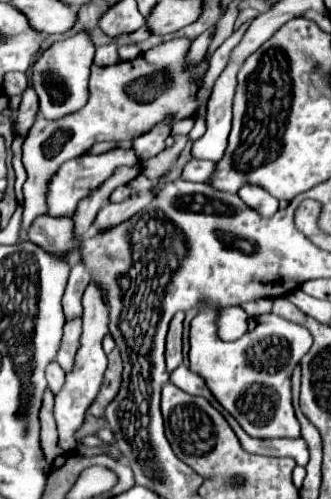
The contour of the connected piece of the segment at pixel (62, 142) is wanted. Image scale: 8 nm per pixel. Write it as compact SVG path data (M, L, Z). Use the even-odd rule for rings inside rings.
M173 38L155 46L153 50L143 52L135 60L117 62L113 66L93 66L89 80L89 100L81 110L55 122L45 122L43 116L35 118L23 142L23 166L27 170L27 180L23 184L25 200L19 234L21 238L27 238L31 222L47 212L47 182L63 162L85 154L95 142L101 140L133 140L169 114L173 114L175 120L195 116L195 94L201 86L201 78L205 76L207 62L203 60L197 68L185 70L183 60L189 44L191 42L187 38ZM193 78L197 78L197 82L191 82Z

